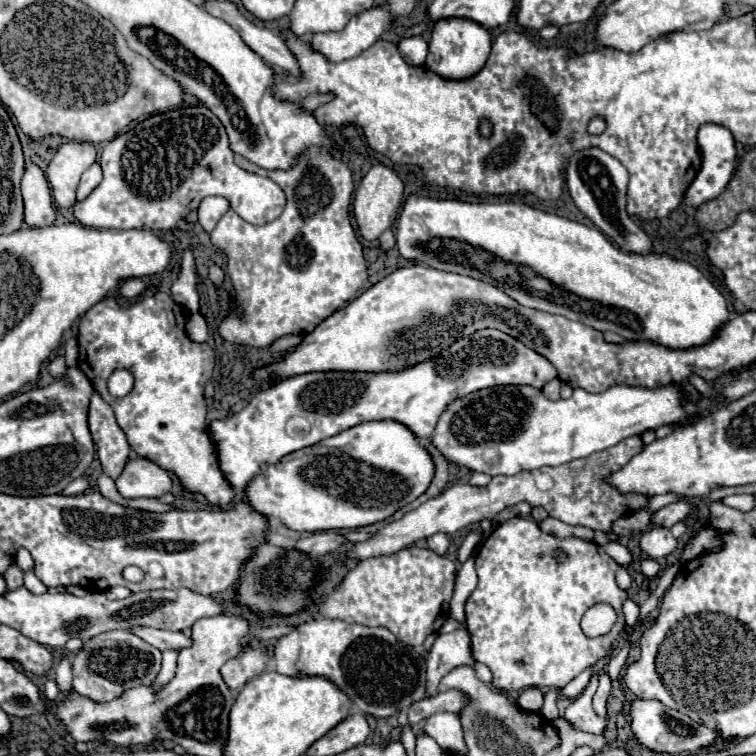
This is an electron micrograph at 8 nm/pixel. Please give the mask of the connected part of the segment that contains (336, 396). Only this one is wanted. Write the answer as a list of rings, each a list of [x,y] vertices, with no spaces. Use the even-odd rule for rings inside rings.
[[[480,329],[458,339],[440,355],[398,373],[320,371],[288,377],[260,391],[240,413],[212,421],[208,435],[226,481],[234,489],[244,489],[260,473],[262,465],[278,463],[284,455],[338,435],[358,423],[394,419],[422,439],[434,433],[440,415],[454,399],[494,385],[532,385],[542,389],[554,377],[556,369],[544,355],[498,329]]]

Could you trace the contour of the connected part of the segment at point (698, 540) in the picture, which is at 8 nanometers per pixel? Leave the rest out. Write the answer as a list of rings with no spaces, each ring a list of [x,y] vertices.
[[[700,529],[700,533],[696,537],[690,539],[690,543],[686,545],[684,553],[682,553],[682,563],[688,559],[694,559],[696,555],[704,553],[704,551],[716,551],[716,547],[720,547],[720,543],[716,543],[716,529]]]

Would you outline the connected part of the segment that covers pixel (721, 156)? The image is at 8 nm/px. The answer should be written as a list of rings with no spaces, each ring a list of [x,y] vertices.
[[[704,125],[698,131],[698,145],[702,151],[702,169],[698,171],[696,179],[692,181],[692,185],[686,191],[684,203],[690,207],[698,207],[700,203],[706,203],[710,199],[714,199],[716,195],[720,195],[724,191],[724,187],[728,185],[734,167],[736,167],[736,147],[734,147],[734,139],[732,133],[726,127],[720,125]]]

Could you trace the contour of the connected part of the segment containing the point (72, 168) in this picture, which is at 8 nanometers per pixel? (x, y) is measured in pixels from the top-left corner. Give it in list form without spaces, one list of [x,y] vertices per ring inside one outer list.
[[[64,143],[52,157],[46,177],[58,207],[72,207],[76,203],[76,189],[80,175],[96,161],[92,143]]]

